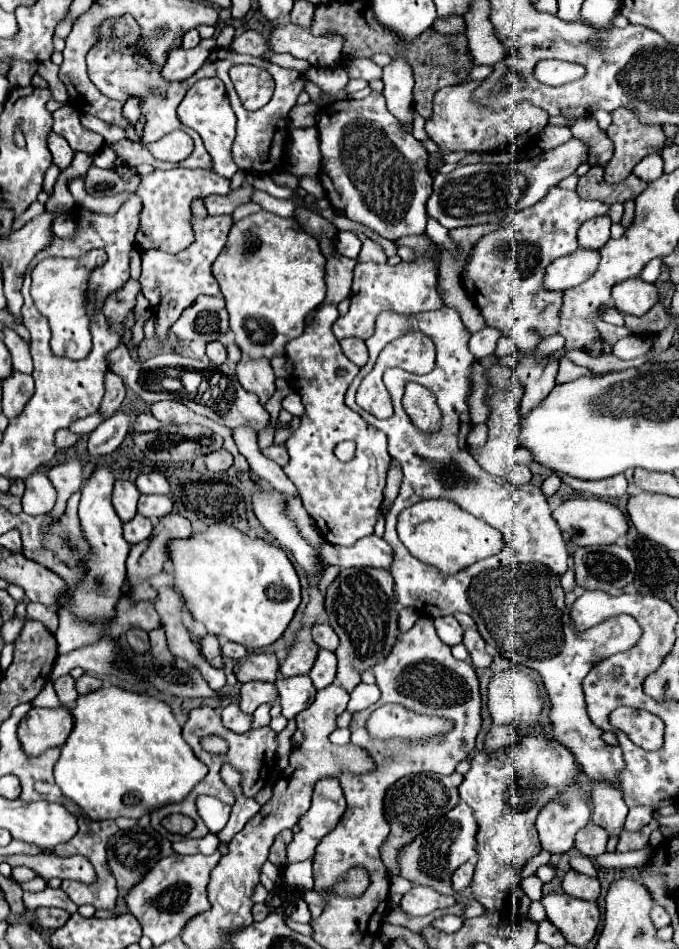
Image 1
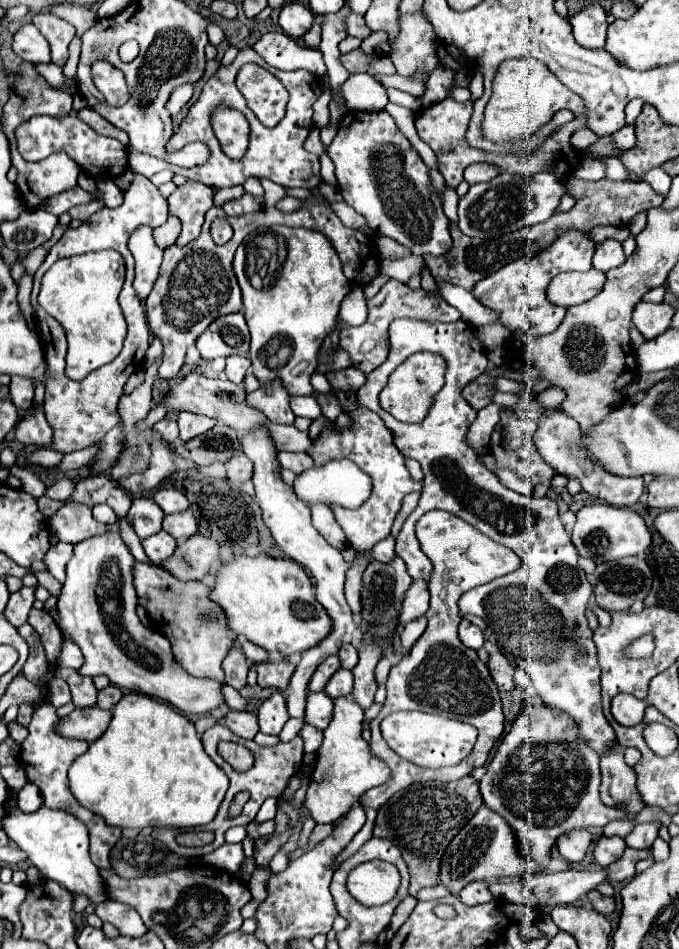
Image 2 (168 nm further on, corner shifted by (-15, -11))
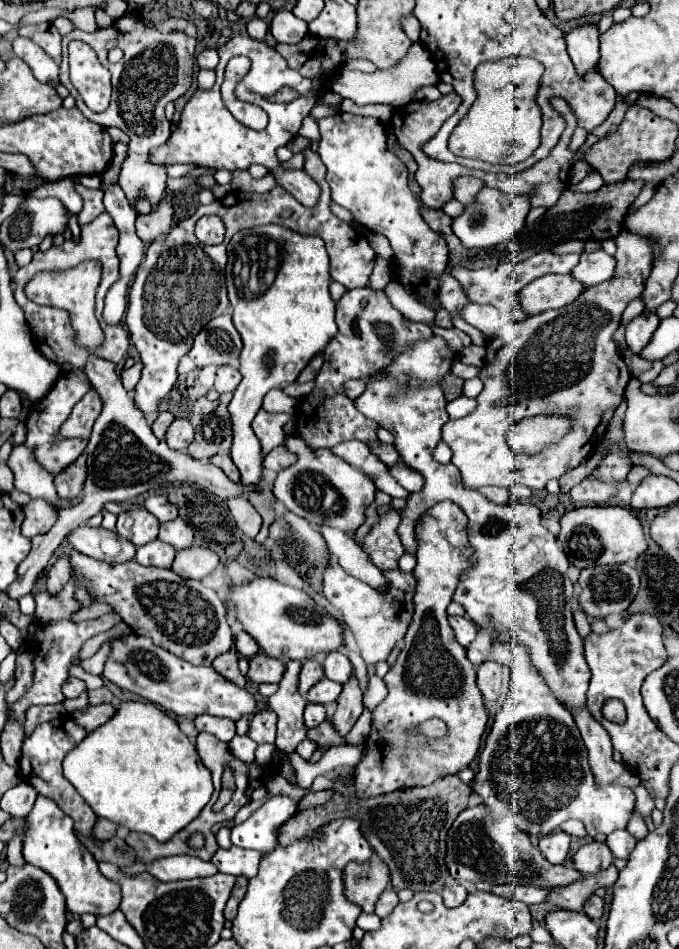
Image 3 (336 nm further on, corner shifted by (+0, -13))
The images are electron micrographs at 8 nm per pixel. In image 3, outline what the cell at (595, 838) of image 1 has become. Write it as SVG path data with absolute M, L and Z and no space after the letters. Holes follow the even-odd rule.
M588 841L576 851L574 869L580 873L596 873L600 869L606 869L612 861L614 861L614 857L608 851L606 843Z

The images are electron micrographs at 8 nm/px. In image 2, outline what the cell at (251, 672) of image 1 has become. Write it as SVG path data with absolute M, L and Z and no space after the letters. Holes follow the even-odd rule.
M283 661L283 663L259 663L257 665L259 685L261 687L277 687L279 691L285 691L293 671L295 671L295 665L291 665L289 661Z

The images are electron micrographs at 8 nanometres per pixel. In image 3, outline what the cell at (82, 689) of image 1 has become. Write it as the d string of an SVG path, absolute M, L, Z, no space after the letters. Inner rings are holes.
M100 687L94 691L88 691L90 695L90 705L100 705L100 703L114 703L114 695L108 691L108 687Z

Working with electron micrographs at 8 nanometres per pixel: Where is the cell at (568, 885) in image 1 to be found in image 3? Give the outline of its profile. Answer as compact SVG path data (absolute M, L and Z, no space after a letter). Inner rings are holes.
M592 895L592 897L584 903L584 913L586 913L590 919L598 921L598 919L602 917L602 913L604 913L604 899Z

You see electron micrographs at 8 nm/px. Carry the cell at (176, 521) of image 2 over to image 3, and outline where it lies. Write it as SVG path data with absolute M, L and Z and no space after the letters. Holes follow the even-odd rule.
M176 517L176 519L160 525L158 539L162 539L164 543L168 543L168 545L172 545L174 549L180 551L180 549L186 549L186 547L192 545L194 533L192 533L192 529L190 529L180 517Z

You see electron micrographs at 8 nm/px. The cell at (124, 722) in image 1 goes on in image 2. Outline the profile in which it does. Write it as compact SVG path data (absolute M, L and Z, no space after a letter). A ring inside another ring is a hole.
M125 693L113 707L113 719L107 731L73 761L69 769L69 787L77 801L93 813L99 813L107 825L117 827L195 827L209 823L225 797L229 779L205 753L193 723L169 705L139 693Z

